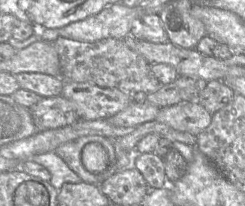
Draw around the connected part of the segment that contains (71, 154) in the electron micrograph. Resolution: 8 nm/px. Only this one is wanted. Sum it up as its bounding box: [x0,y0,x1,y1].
[55,136,116,185]

